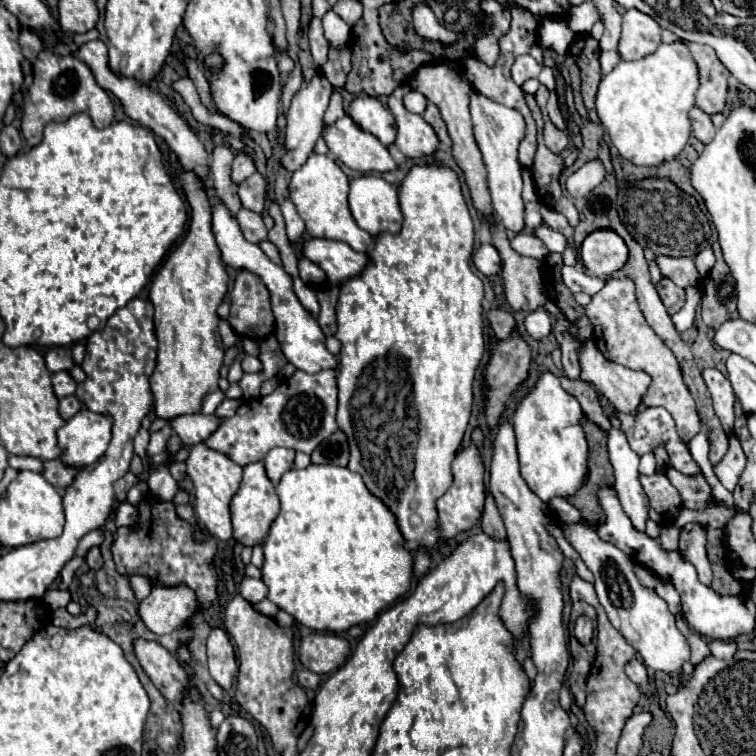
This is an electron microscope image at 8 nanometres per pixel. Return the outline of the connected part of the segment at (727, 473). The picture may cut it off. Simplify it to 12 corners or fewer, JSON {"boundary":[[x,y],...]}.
{"boundary":[[730,436],[724,460],[714,474],[734,492],[744,472],[746,456],[736,436]]}

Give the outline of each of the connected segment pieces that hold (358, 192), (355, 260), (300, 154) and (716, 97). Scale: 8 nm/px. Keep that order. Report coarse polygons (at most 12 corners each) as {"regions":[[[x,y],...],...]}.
{"regions":[[[352,178],[348,204],[372,236],[402,226],[396,186]],[[310,238],[302,256],[332,284],[366,268],[366,254],[346,242]],[[326,76],[294,94],[286,112],[286,170],[298,170],[324,130]],[[690,44],[700,68],[696,106],[718,114],[726,106],[730,72],[716,52]]]}

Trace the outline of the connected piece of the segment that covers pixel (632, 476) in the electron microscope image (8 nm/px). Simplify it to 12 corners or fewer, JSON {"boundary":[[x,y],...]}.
{"boundary":[[608,432],[614,488],[638,532],[648,520],[648,500],[638,484],[640,456],[618,432]]}

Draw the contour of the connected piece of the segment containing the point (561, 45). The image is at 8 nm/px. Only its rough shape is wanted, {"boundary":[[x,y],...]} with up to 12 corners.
{"boundary":[[540,20],[538,44],[566,54],[574,32],[564,20]]}

